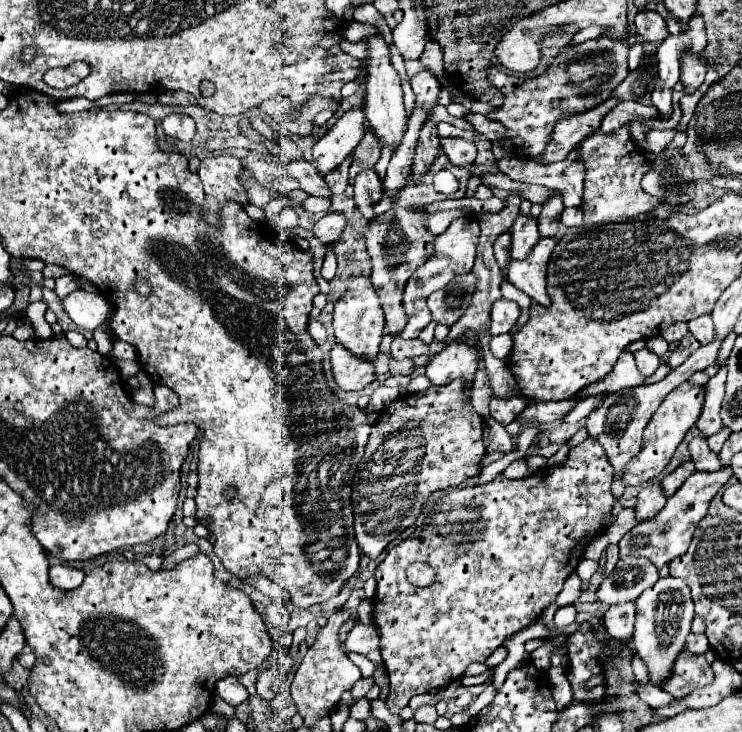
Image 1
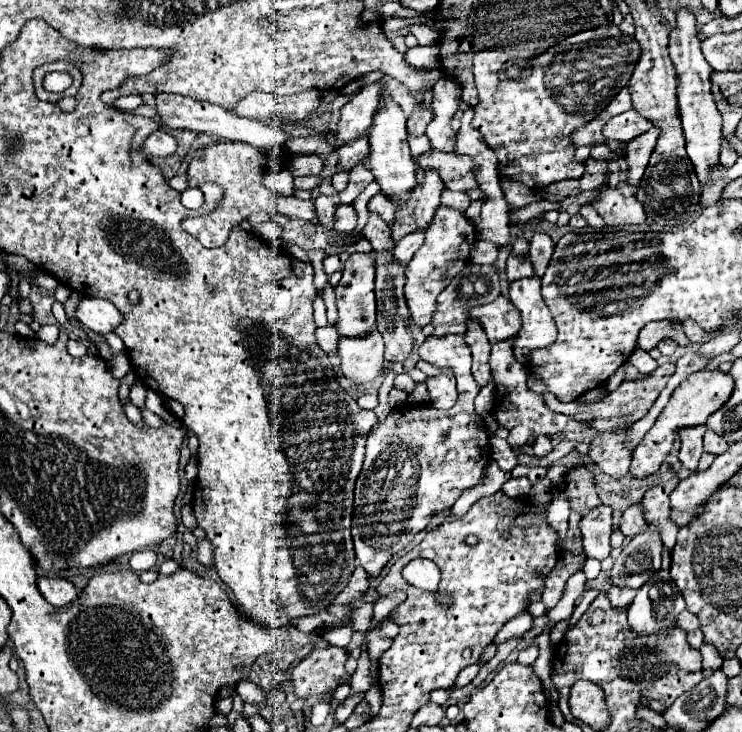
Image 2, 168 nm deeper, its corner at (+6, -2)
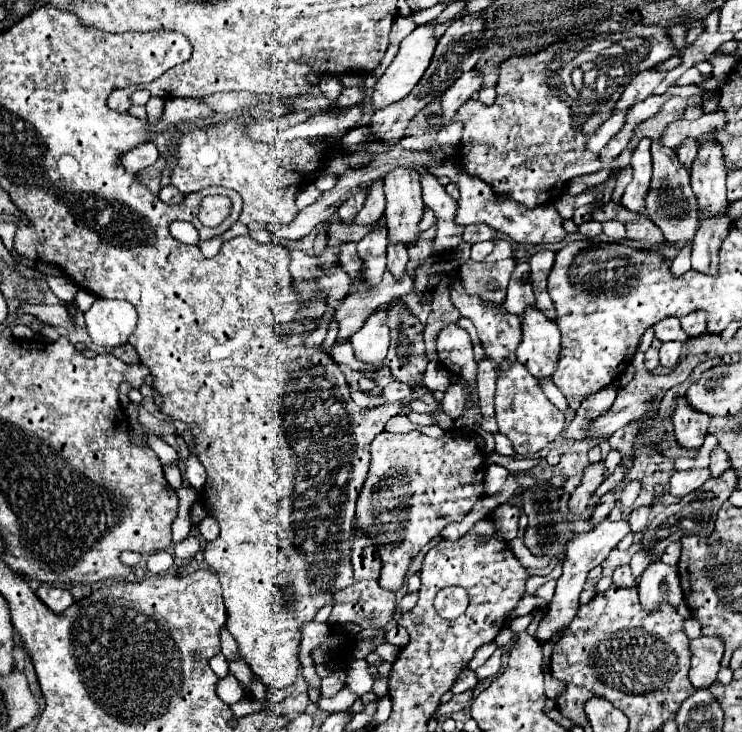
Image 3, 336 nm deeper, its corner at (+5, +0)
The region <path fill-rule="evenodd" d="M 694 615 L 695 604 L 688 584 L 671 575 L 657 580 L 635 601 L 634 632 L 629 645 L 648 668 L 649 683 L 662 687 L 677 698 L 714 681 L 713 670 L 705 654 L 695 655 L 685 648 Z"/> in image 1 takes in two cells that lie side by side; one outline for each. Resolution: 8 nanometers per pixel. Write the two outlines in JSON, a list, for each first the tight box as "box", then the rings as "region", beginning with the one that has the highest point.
[{"box":[629,576,695,685],"region":[[[666,576],[649,586],[635,601],[634,632],[629,645],[649,670],[649,683],[663,685],[671,677],[672,666],[685,648],[695,615],[695,604],[689,586],[681,578]]]},{"box":[661,648,713,698],"region":[[[684,648],[672,666],[671,677],[667,678],[661,687],[671,696],[680,698],[713,681],[713,670],[705,654],[695,655]]]}]

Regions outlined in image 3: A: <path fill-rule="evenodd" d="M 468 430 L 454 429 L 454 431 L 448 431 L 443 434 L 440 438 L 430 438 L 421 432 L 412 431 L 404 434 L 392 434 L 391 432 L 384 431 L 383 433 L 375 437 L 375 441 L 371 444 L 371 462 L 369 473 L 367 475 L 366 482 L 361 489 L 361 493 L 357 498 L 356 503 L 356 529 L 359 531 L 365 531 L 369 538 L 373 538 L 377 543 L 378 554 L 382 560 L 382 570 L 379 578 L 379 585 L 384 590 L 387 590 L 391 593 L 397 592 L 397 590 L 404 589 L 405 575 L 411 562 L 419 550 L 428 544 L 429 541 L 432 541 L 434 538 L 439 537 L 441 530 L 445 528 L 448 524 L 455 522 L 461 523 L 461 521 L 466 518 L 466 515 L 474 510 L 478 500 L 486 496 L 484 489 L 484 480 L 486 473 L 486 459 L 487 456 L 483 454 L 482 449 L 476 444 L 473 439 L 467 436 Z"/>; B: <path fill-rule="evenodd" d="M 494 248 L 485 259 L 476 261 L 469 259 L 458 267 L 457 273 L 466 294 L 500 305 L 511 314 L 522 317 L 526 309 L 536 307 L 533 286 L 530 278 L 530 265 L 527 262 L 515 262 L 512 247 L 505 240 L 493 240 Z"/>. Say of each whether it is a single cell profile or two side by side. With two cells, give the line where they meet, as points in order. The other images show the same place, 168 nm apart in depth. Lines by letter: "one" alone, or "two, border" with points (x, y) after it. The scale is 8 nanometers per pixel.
A: one
B: two, border (518, 263), (510, 276), (502, 305)

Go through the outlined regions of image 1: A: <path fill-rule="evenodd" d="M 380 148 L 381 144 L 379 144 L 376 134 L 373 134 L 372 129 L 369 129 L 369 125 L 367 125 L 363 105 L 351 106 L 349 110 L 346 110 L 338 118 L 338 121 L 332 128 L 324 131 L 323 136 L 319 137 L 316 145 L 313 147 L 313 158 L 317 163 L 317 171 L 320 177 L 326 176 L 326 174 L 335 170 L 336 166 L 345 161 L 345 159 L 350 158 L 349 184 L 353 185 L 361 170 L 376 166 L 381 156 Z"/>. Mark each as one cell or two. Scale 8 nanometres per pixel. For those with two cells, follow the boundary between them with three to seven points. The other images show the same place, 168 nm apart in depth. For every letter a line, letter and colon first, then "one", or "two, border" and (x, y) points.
A: two, border (368, 129), (363, 133), (359, 142), (351, 151), (350, 157)

